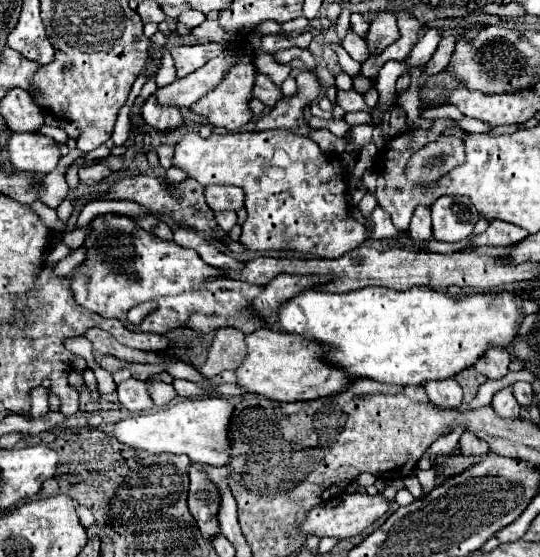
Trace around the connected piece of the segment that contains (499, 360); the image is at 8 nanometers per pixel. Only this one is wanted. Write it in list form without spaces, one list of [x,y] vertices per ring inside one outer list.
[[[489,346],[485,354],[477,360],[475,368],[487,378],[503,378],[507,374],[507,366],[511,362],[511,354],[501,346]]]

